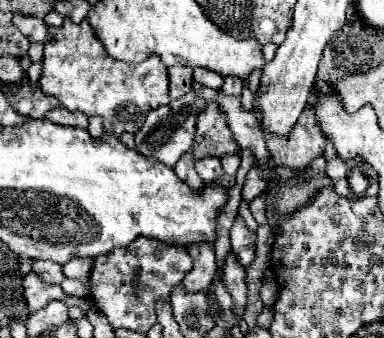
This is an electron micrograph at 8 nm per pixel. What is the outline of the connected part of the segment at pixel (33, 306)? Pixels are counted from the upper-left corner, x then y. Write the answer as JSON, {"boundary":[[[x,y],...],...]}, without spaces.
{"boundary":[[[28,273],[24,277],[24,297],[28,303],[28,311],[34,313],[38,309],[42,309],[48,301],[58,299],[66,305],[80,305],[80,299],[74,295],[66,295],[62,291],[60,285],[52,285],[52,283],[44,283],[36,273]]]}

